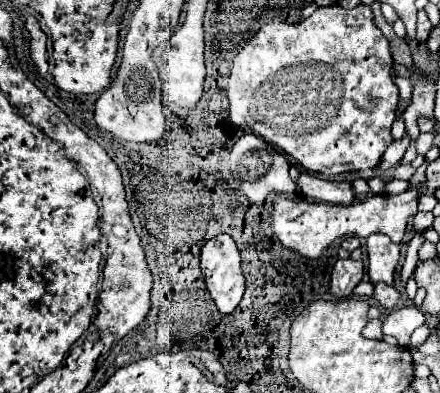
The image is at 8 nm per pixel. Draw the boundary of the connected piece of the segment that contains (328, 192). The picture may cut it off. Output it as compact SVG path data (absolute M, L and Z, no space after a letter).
M301 171L297 185L303 191L303 195L313 197L315 201L325 201L335 205L351 205L355 201L353 185L347 181L327 181L309 175L307 171Z

